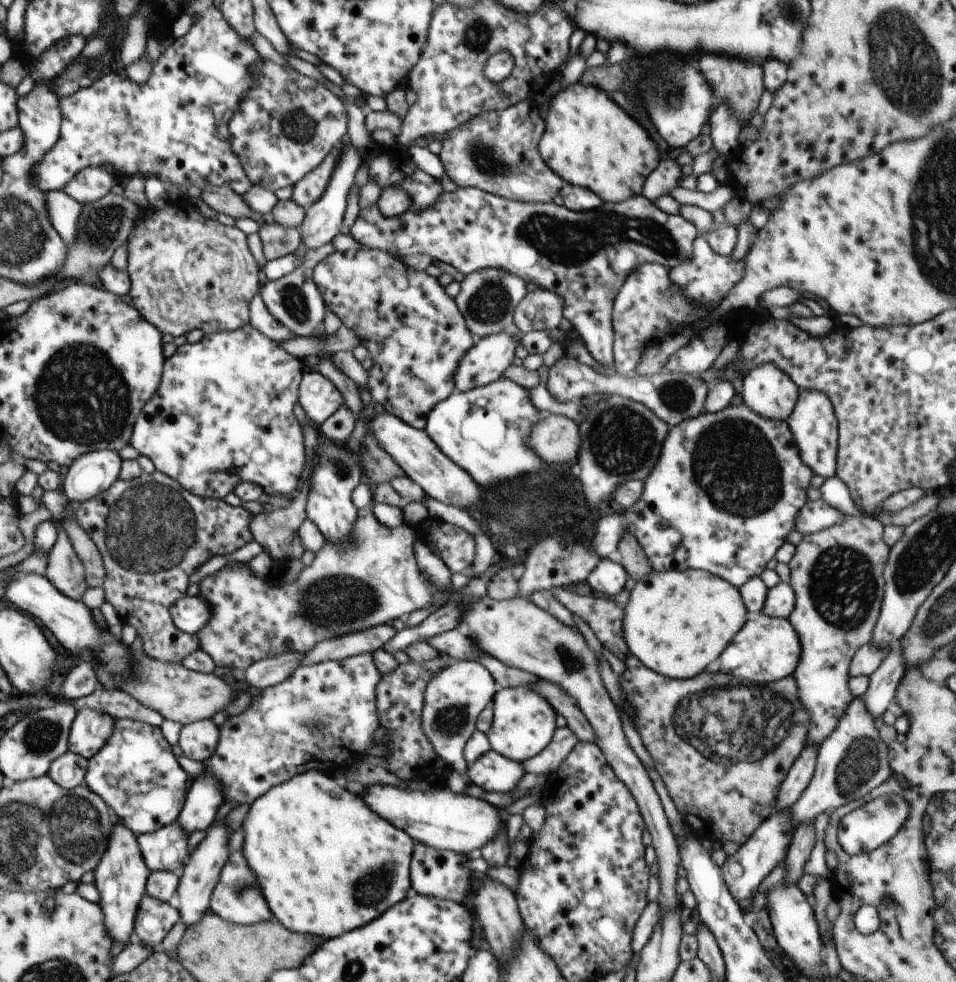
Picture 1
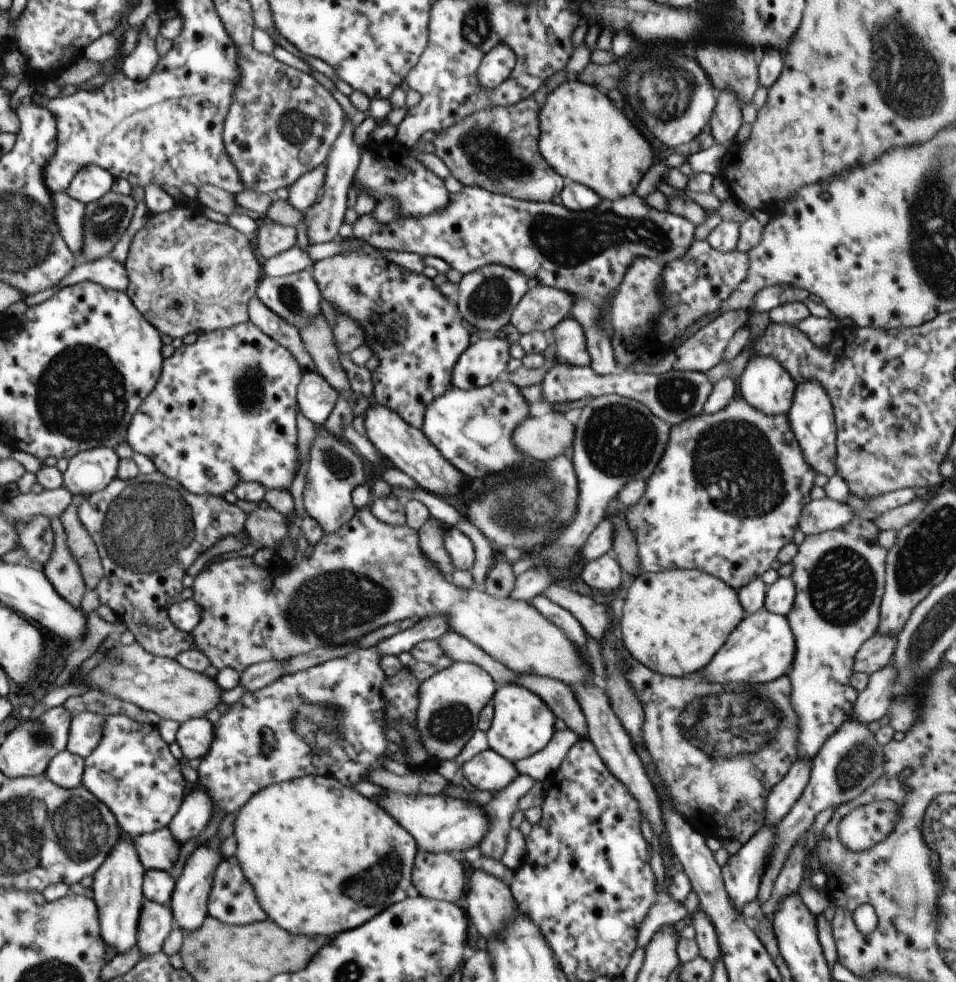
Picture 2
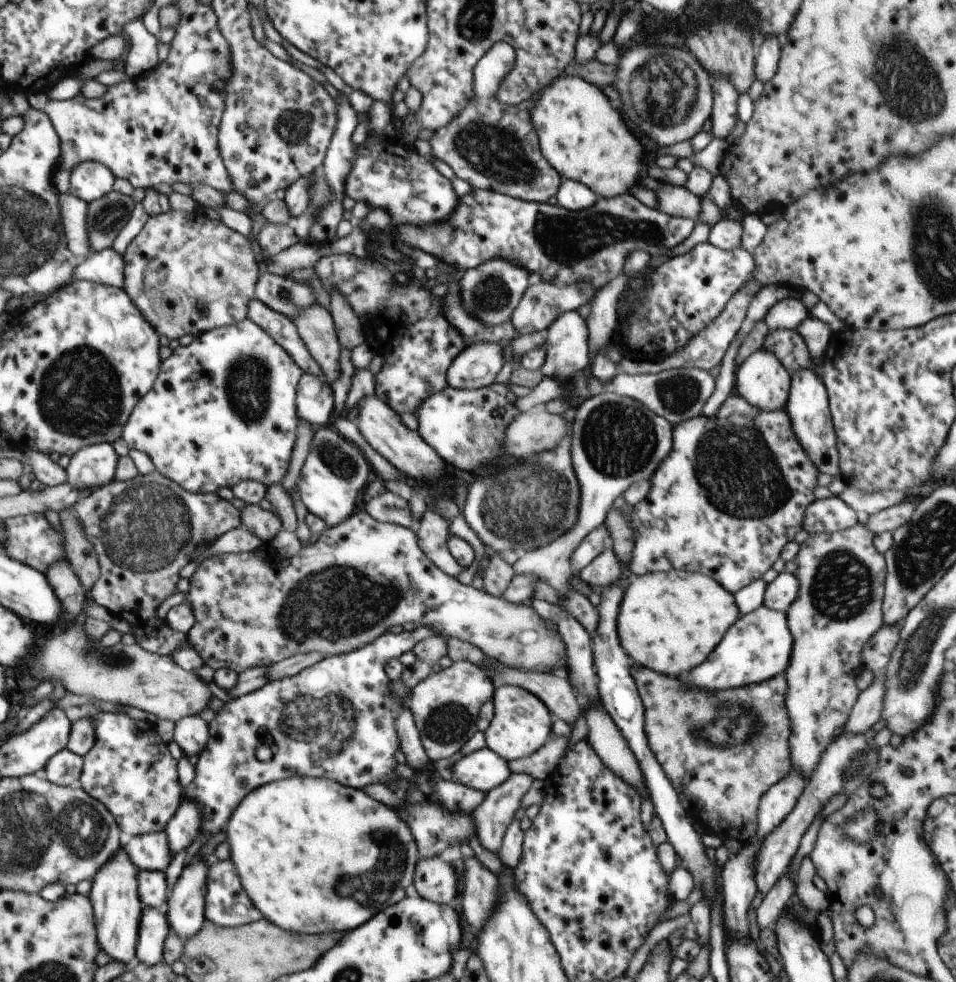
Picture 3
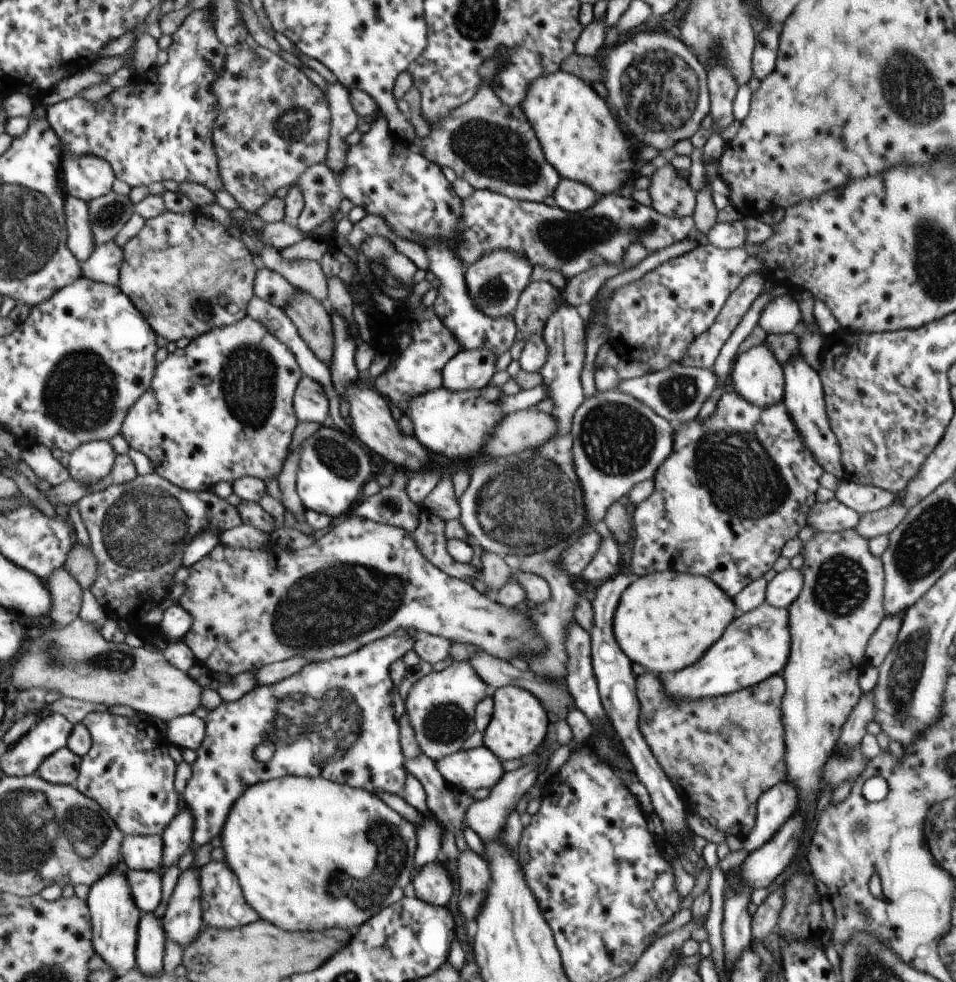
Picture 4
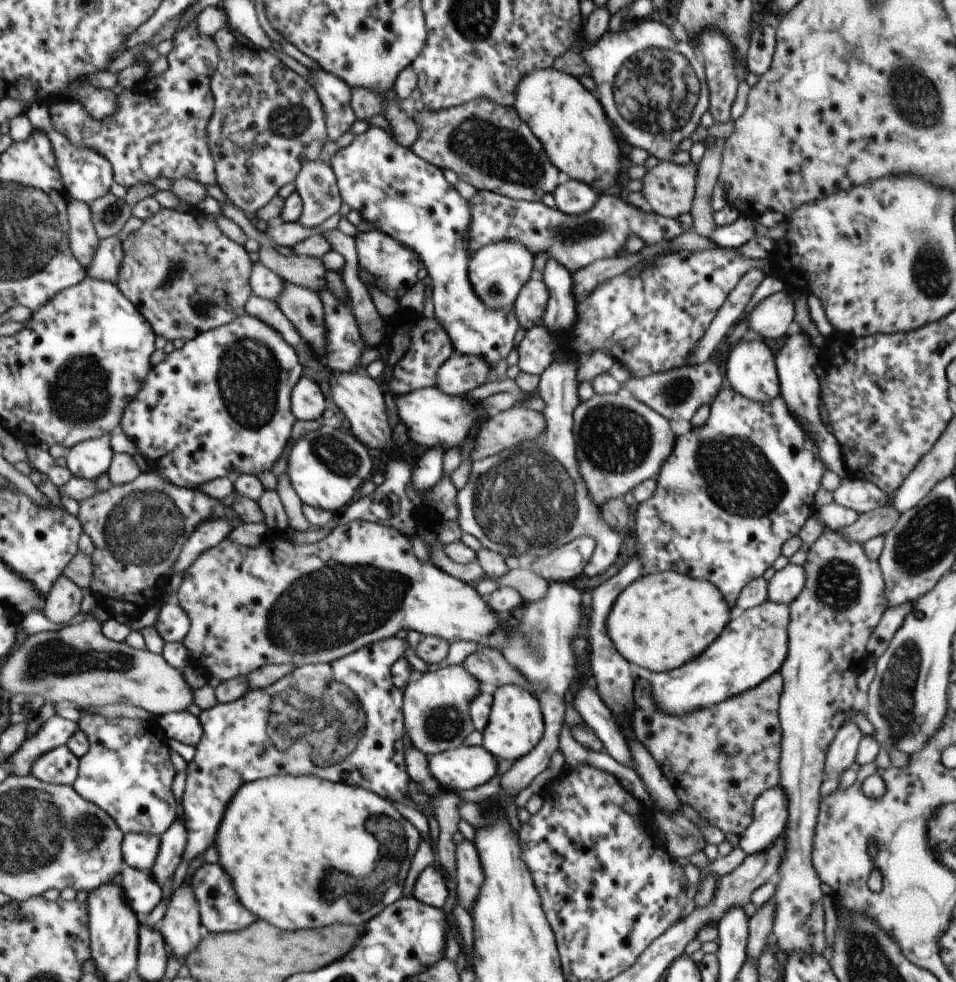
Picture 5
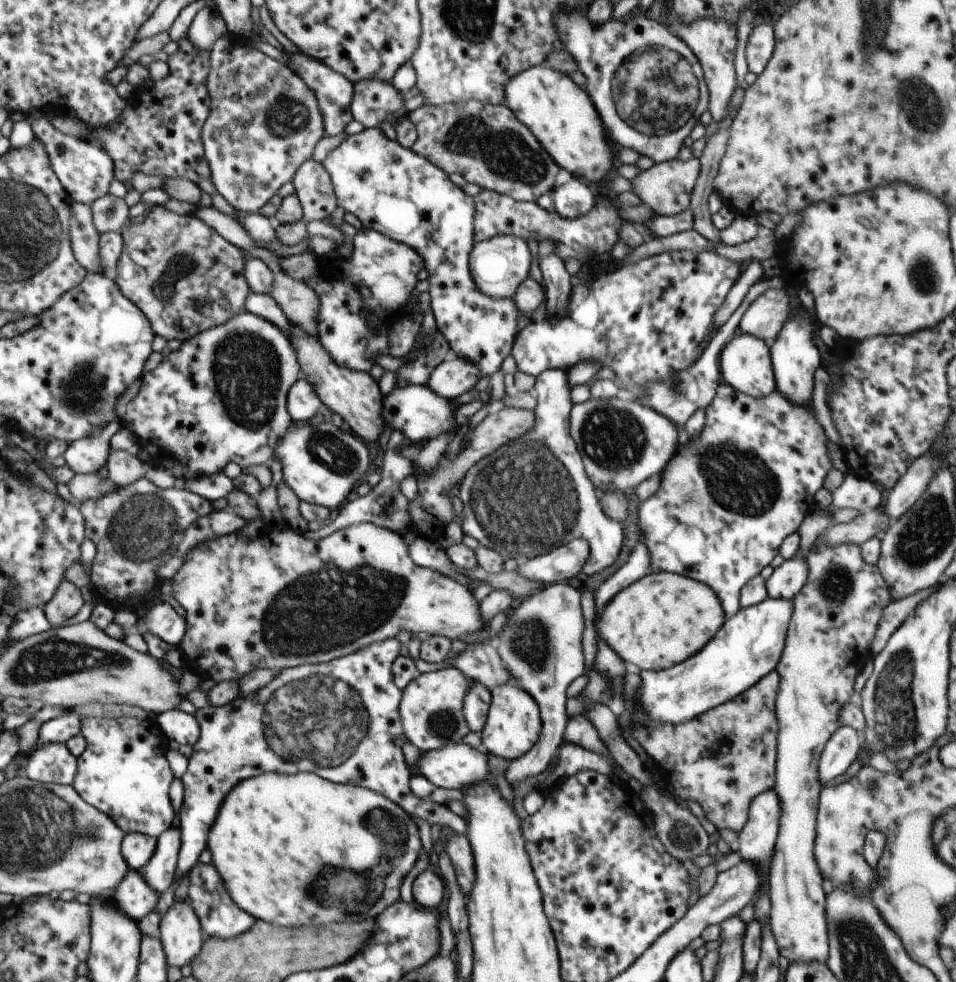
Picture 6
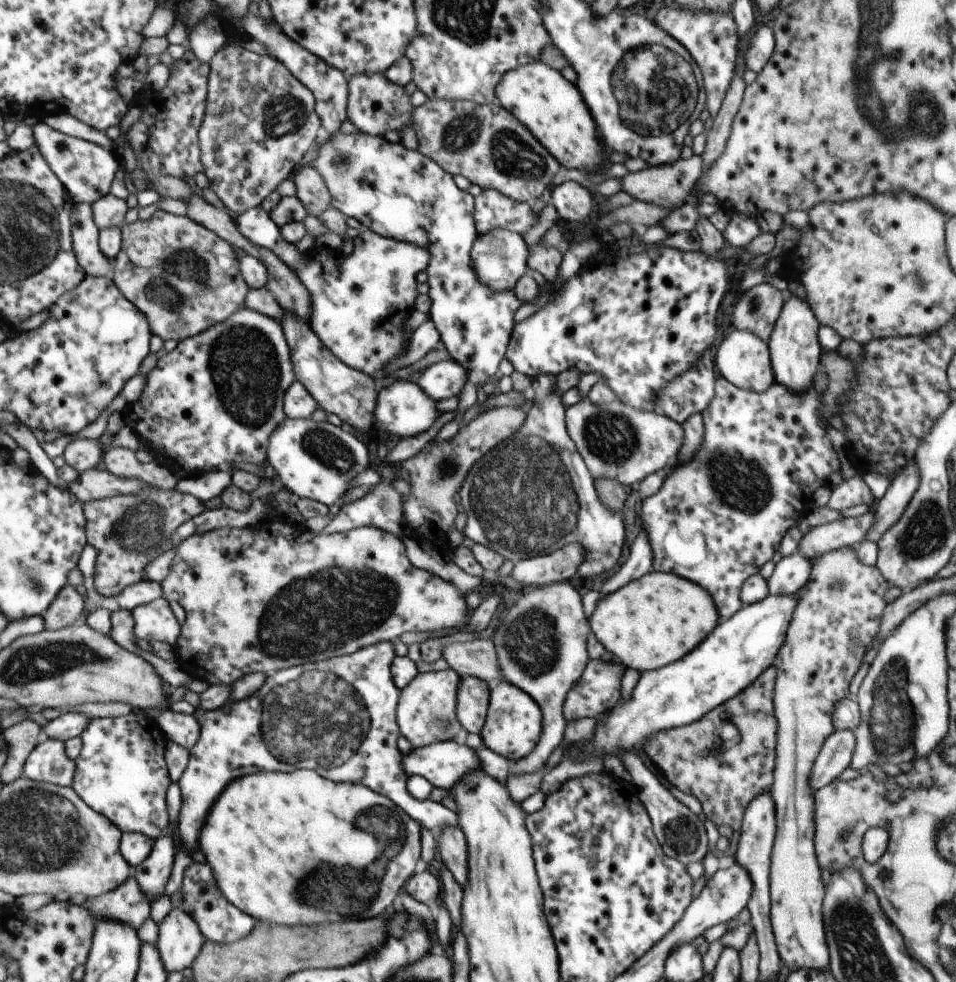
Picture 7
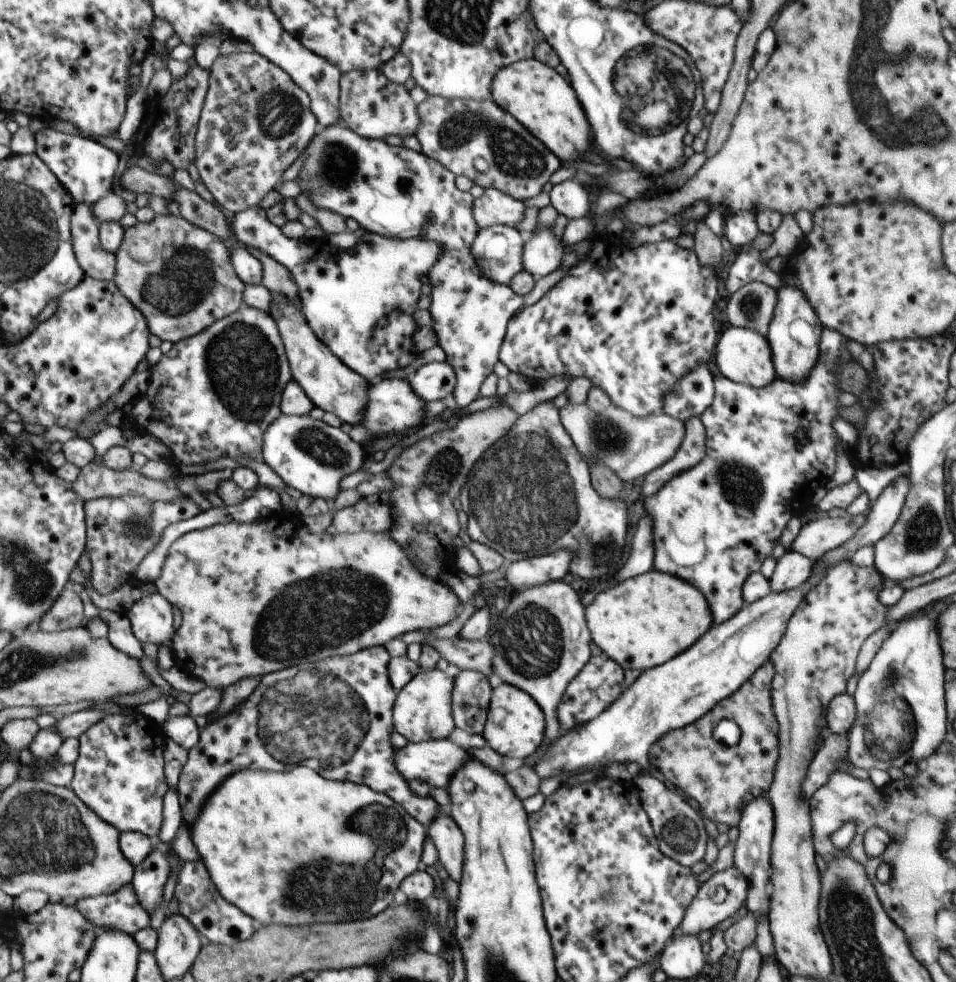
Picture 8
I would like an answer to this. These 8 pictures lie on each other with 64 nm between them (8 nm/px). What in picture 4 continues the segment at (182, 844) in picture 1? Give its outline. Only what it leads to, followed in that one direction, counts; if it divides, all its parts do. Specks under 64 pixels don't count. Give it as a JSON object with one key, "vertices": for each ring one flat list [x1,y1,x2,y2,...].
{"vertices":[[125,835,122,862,137,871,163,870,164,837,161,835]]}

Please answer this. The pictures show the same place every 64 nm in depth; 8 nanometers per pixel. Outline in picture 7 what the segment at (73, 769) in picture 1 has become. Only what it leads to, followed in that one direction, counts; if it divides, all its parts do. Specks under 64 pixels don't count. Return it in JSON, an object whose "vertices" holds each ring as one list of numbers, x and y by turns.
{"vertices":[[41,736,23,766,24,776,33,781,70,787,75,761,66,756,65,743,58,739]]}

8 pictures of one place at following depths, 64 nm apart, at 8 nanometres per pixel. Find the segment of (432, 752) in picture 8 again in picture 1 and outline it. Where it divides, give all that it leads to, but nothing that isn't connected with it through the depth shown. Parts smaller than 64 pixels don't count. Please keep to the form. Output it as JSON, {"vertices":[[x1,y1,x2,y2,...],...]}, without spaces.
{"vertices":[[490,749,467,770,472,784,485,791,512,791,526,774,521,762,510,760]]}

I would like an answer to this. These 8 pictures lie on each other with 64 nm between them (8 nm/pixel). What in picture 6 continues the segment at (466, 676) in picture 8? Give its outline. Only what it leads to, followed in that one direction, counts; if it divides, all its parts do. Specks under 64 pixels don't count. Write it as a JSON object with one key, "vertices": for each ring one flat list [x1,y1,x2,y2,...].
{"vertices":[[472,681,463,704,463,713,471,731,480,733,484,728,490,703,491,691,482,683]]}

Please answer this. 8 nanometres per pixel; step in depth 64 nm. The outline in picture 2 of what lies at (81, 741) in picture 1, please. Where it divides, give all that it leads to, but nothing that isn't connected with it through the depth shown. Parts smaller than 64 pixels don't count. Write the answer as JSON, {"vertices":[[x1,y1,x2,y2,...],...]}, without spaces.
{"vertices":[[84,711,72,718,67,749,85,759,102,743,105,716]]}

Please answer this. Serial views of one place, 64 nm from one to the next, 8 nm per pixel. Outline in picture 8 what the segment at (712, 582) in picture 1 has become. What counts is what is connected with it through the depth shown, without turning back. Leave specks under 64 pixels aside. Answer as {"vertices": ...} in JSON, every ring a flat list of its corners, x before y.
{"vertices":[[655,569,600,592,598,596,595,596,594,601,586,606,585,620,590,630,591,641,624,671,628,669,646,671,672,660,680,652,688,650,714,625,710,606,700,590,696,590,686,580,670,576,670,574,662,574]]}

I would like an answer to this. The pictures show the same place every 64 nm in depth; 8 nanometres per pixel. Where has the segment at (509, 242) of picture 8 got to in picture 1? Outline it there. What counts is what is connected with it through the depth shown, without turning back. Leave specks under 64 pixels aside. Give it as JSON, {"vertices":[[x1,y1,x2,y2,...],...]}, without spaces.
{"vertices":[[485,268,466,275,460,283,455,303,468,330,482,338,501,333,504,328,508,328,513,323,515,308,526,296,526,285,527,282,502,269]]}

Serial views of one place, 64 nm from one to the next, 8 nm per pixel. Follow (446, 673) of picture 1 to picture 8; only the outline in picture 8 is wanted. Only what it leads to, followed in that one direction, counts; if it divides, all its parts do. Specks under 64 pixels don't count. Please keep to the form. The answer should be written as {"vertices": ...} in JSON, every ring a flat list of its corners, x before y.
{"vertices":[[438,669,421,670,397,694,392,708,395,732,412,743,448,739,456,728,452,718,452,690,454,690,454,677]]}

